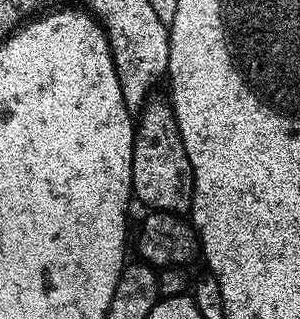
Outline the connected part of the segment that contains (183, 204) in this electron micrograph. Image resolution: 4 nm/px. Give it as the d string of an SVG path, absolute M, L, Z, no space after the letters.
M151 101L144 106L142 111L138 112L131 185L134 198L138 202L140 199L147 209L170 211L176 217L191 210L195 178L193 169L189 165L189 157L185 153L185 145L181 141L181 133L177 129L175 114L171 111L170 102L154 103Z

